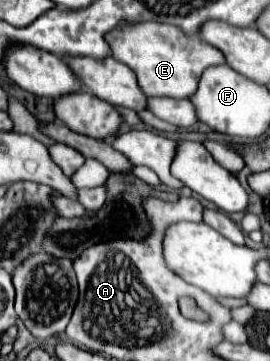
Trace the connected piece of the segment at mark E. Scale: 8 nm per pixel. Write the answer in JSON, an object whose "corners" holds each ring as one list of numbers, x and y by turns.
{"corners":[[141,22,137,26,121,24,117,30,107,34,111,56,127,64,139,78,139,86,147,96,167,98,191,98,197,90,199,78,205,68,225,64,223,54,201,38,185,38,175,26,159,22]]}

